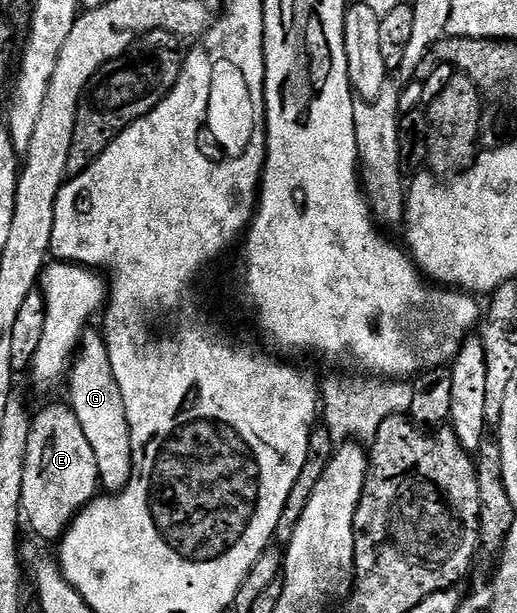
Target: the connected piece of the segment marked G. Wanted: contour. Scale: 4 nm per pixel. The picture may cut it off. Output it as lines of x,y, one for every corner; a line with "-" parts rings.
102,331
84,332
68,377
69,406
85,430
85,439
97,457
100,485
108,493
120,491
129,482
133,464
133,442
129,430
129,414
125,410
125,398
121,398
121,386
113,374
113,362
109,362
109,350

